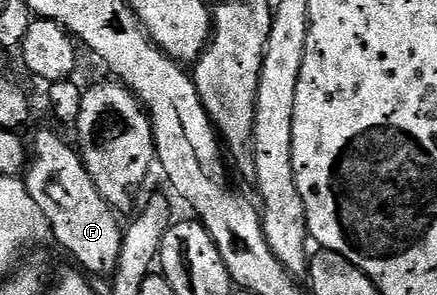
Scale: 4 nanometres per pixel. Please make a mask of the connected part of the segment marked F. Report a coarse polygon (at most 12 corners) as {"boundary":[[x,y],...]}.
{"boundary":[[29,142],[25,181],[88,275],[114,275],[124,227],[78,149]]}

